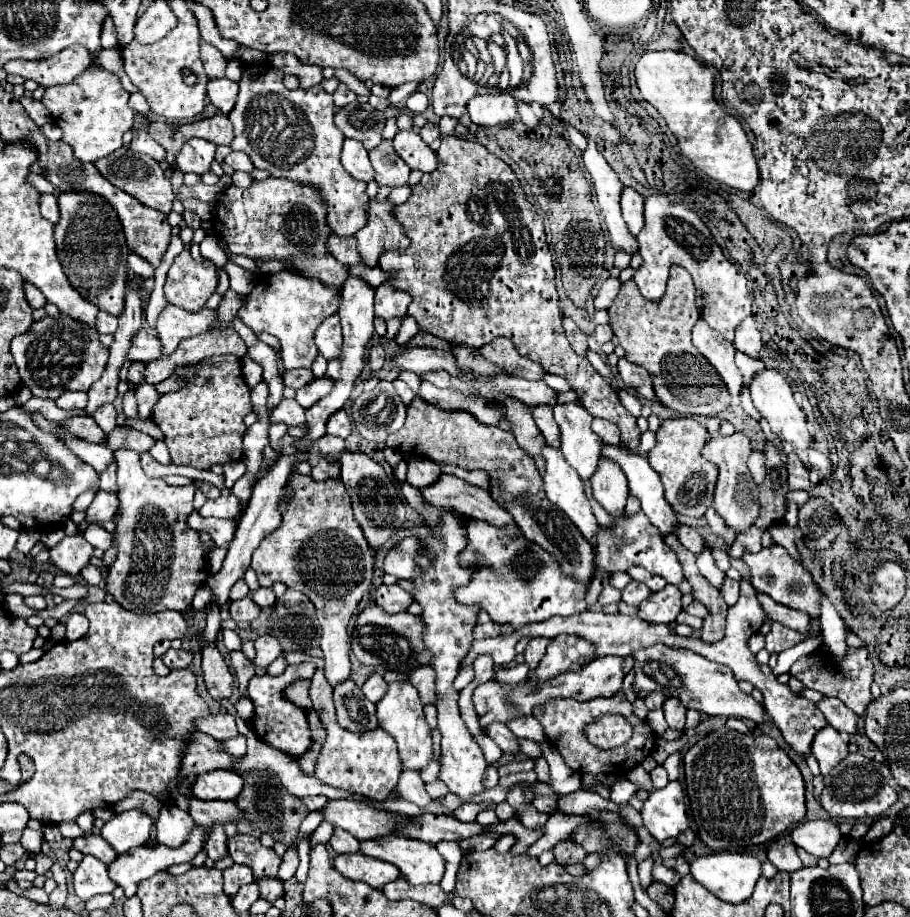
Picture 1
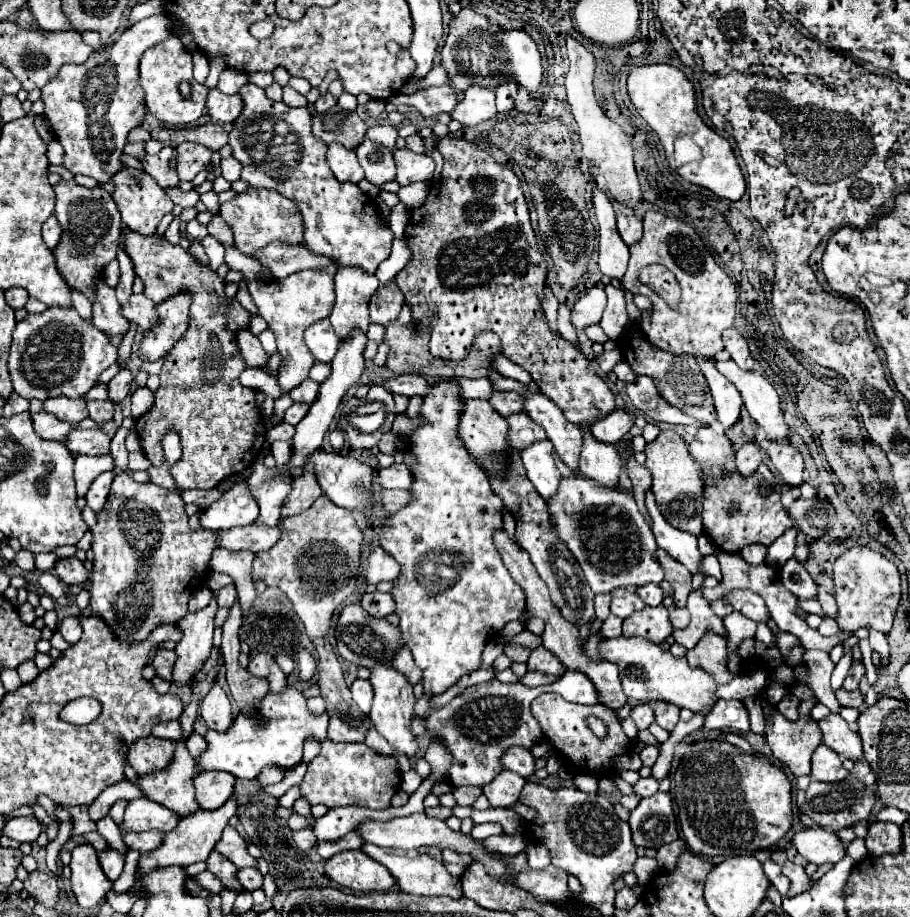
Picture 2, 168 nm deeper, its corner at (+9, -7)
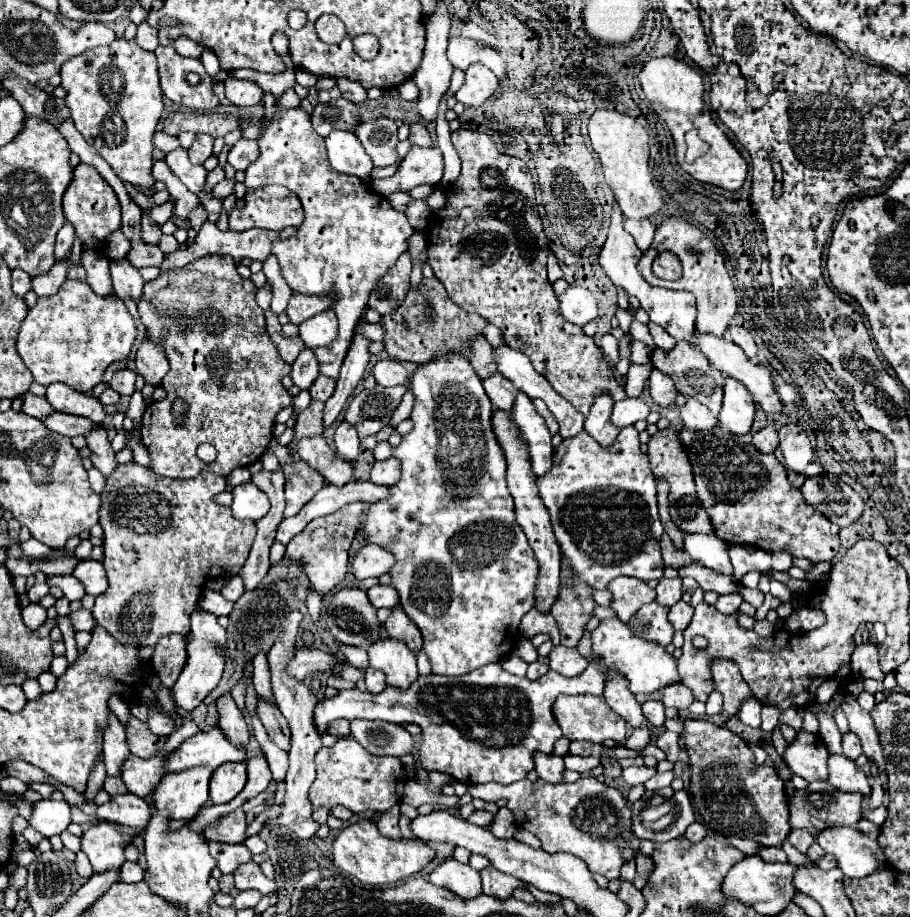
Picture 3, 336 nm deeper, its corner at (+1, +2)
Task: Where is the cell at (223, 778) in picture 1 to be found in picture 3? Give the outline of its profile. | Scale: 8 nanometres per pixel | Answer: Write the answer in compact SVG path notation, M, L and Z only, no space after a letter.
M224 763L220 765L210 779L210 801L228 803L232 801L246 785L246 763Z

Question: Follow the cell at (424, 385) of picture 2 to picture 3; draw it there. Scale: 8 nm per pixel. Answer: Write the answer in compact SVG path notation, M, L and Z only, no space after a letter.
M380 359L372 367L372 375L374 375L376 383L382 387L396 387L396 385L408 383L404 365L400 361L394 361L394 359Z

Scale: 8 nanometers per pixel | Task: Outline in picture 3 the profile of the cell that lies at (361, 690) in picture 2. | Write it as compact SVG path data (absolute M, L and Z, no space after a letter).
M368 667L364 679L366 679L366 687L368 687L370 693L382 693L386 689L386 675L378 669Z

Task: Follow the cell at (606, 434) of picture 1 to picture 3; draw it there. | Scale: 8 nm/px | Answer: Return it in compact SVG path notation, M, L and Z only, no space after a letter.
M624 399L624 401L618 401L614 405L612 423L622 429L622 427L628 427L628 425L634 425L640 419L646 419L648 413L650 413L650 407L644 401L640 401L640 399Z

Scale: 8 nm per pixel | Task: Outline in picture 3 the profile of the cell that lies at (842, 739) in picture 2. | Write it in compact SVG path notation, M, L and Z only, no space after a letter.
M846 733L842 737L842 747L844 747L844 755L852 761L856 761L862 755L862 747L860 747L860 739L856 739L854 733Z

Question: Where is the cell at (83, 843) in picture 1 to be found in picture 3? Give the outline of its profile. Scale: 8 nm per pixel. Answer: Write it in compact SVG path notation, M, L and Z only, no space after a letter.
M126 861L126 863L122 865L120 879L122 879L124 883L136 883L136 881L142 881L142 879L144 879L144 871L142 871L142 867L140 867L138 863Z

